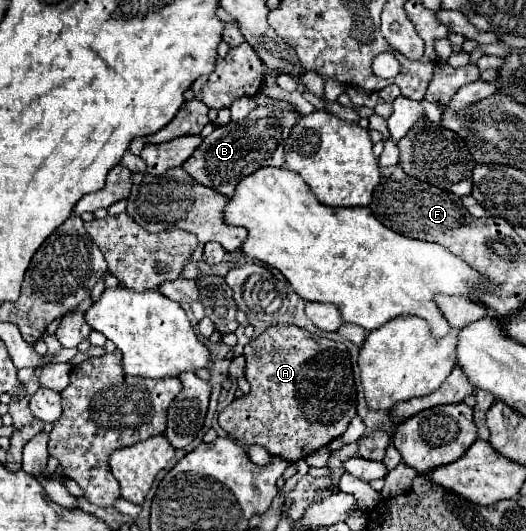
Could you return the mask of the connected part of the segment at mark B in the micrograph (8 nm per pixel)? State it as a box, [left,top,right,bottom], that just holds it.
[184,105,298,195]

